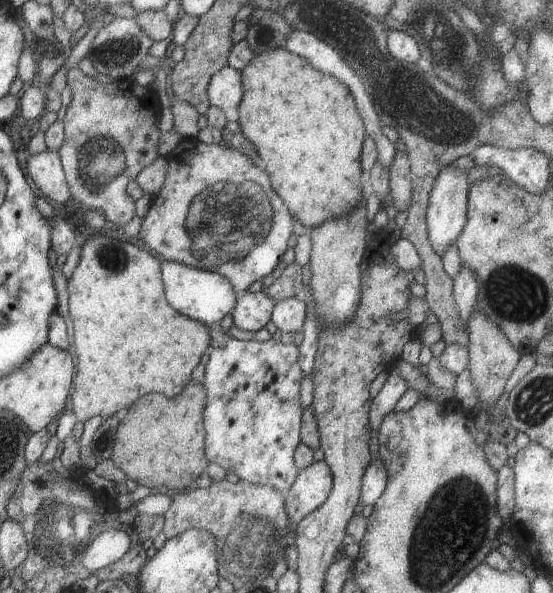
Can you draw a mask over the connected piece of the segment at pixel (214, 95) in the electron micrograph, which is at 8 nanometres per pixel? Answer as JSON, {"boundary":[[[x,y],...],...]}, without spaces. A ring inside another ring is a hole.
{"boundary":[[[228,66],[222,68],[212,76],[207,92],[211,105],[222,111],[240,106],[245,94],[241,72]]]}

